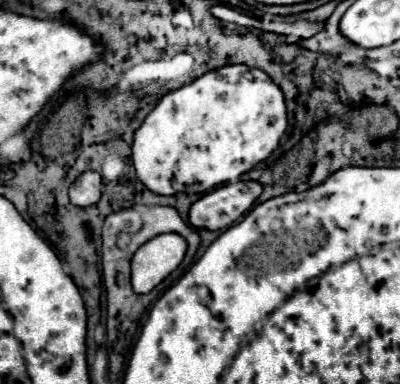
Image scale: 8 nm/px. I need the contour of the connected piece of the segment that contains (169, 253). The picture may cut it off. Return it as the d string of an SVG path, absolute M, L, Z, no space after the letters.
M159 234L145 242L131 258L131 284L137 294L153 290L183 260L187 242L181 234Z

